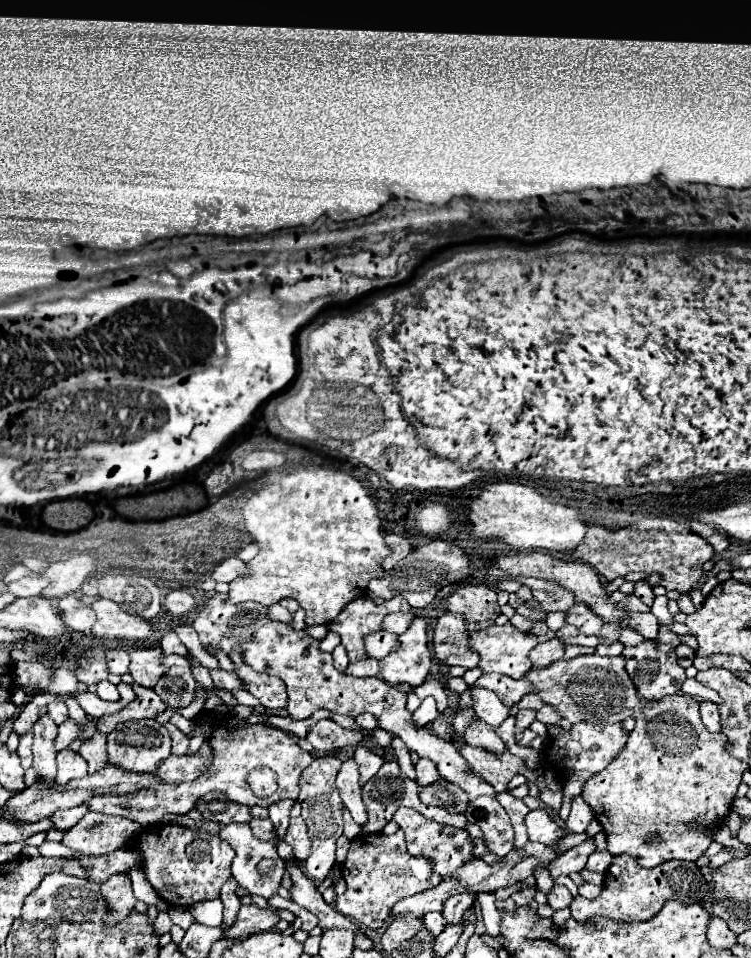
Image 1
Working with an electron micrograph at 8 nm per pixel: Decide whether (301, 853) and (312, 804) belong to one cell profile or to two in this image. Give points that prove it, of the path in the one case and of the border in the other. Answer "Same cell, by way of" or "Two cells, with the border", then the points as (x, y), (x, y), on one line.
Two cells, with the border (297, 800), (300, 802), (302, 808), (301, 816), (306, 822), (310, 838), (310, 854), (305, 861), (300, 863)

